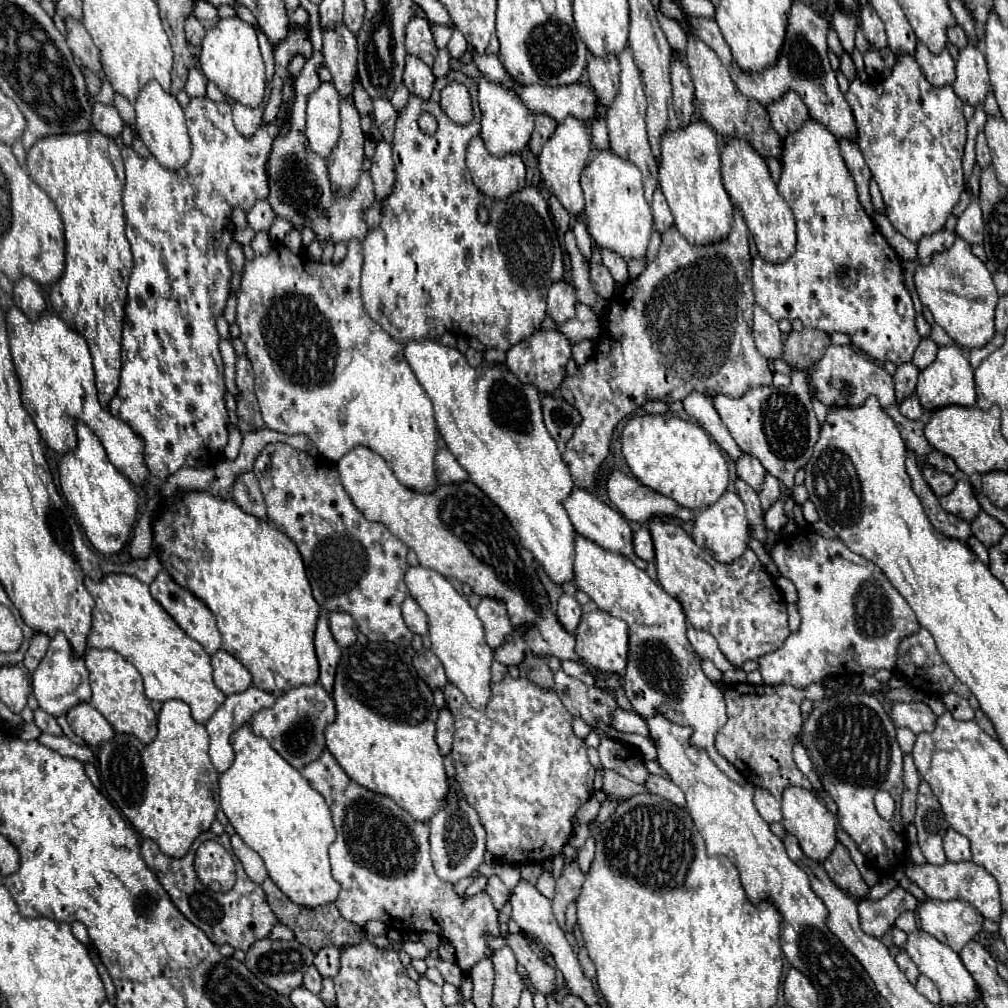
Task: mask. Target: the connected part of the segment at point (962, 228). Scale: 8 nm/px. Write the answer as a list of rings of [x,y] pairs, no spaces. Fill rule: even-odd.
[[[971,200],[967,210],[959,216],[955,232],[969,244],[983,242],[983,218],[981,218],[981,208],[979,208],[977,200]]]

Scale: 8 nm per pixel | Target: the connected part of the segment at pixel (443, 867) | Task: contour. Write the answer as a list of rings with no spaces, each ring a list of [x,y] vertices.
[[[451,790],[447,798],[445,810],[441,810],[437,816],[429,822],[431,828],[431,858],[435,864],[435,872],[441,880],[447,882],[459,882],[461,878],[467,878],[477,870],[477,866],[483,862],[485,854],[485,830],[477,818],[477,812],[465,802],[455,798],[455,790]]]

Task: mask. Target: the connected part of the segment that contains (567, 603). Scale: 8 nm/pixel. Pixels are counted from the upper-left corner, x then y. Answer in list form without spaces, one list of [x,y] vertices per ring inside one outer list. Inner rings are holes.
[[[563,594],[563,596],[559,598],[557,620],[561,622],[561,626],[563,626],[569,634],[575,632],[579,620],[581,620],[581,614],[583,614],[583,612],[581,612],[581,606],[579,606],[579,602],[575,600],[575,596]]]

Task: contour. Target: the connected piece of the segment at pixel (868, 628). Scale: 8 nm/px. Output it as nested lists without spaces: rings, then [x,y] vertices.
[[[805,530],[777,542],[771,558],[781,576],[789,578],[797,588],[801,626],[795,634],[789,634],[781,648],[757,660],[765,684],[791,684],[795,688],[805,688],[809,684],[823,684],[827,676],[841,676],[841,672],[873,676],[881,668],[895,668],[899,642],[915,634],[919,630],[919,622],[907,600],[893,588],[889,578],[873,562],[851,552],[839,538],[829,540],[819,536],[815,530]]]

